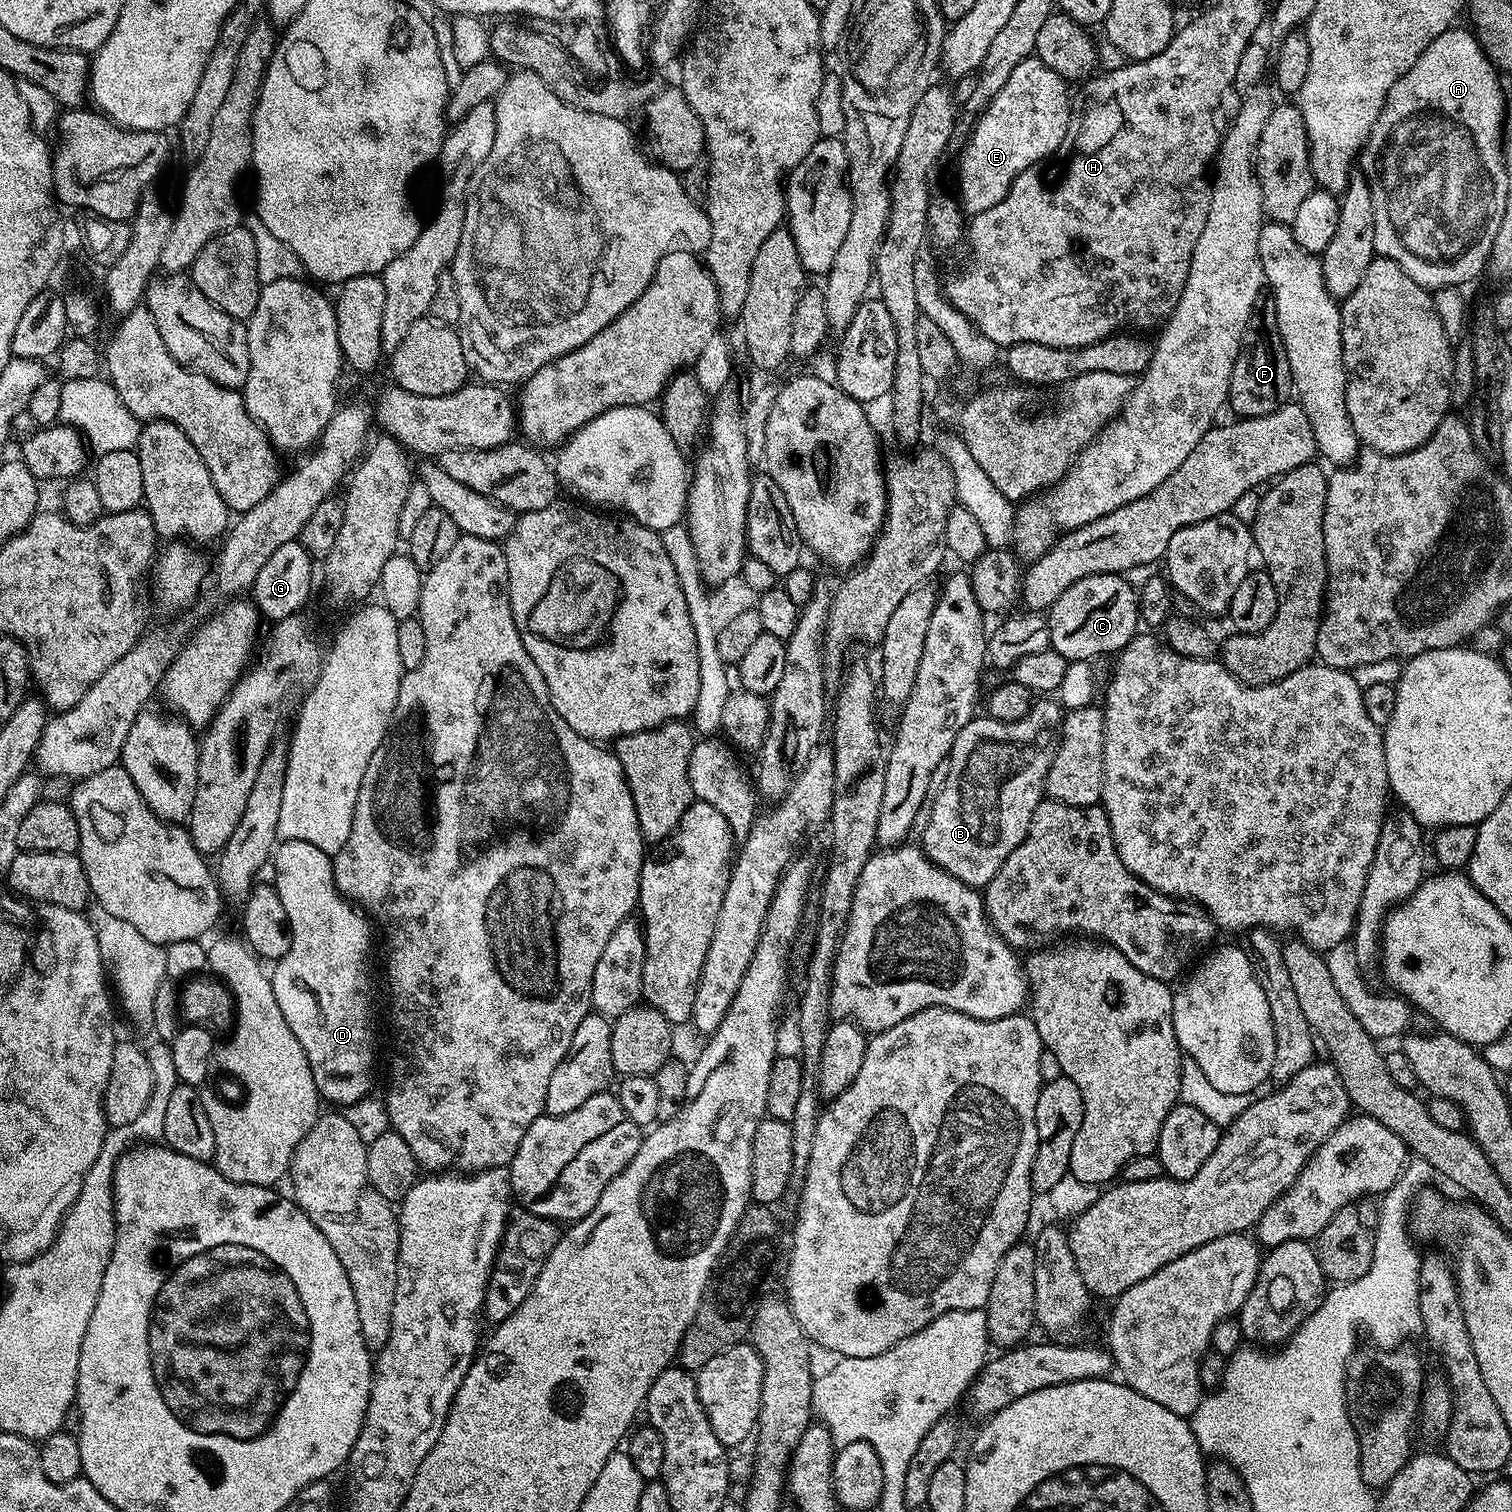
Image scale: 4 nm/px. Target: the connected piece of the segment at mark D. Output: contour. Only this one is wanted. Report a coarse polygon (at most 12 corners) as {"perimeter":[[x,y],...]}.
{"perimeter":[[277,847],[270,979],[329,1105],[371,1093],[373,925],[329,853]]}

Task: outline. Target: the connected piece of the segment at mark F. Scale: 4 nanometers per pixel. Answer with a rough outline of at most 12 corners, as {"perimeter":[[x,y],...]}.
{"perimeter":[[1257,303],[1226,404],[1240,418],[1289,403],[1276,303]]}

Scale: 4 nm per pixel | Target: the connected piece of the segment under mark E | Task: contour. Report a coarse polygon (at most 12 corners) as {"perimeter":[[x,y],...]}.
{"perimeter":[[1018,62],[960,152],[965,213],[1062,146],[1065,80]]}

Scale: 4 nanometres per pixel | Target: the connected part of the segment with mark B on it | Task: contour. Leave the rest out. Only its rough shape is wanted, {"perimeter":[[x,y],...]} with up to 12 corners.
{"perimeter":[[1061,705],[973,718],[922,847],[977,890],[1045,799]]}

